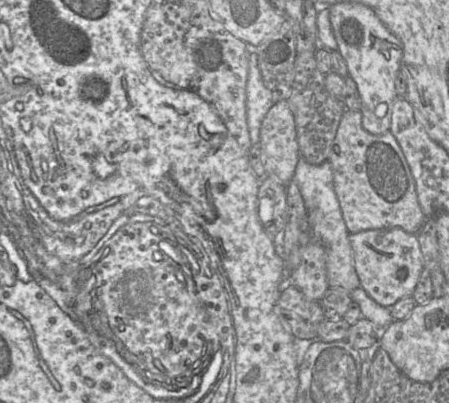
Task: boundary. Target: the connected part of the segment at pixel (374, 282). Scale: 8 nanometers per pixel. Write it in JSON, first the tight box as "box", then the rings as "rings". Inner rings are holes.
{"box":[349,228,424,308],"rings":[[[401,228],[372,229],[349,234],[353,260],[360,286],[379,305],[390,308],[404,297],[413,295],[416,284],[424,269],[423,256],[417,234],[410,234]]]}

